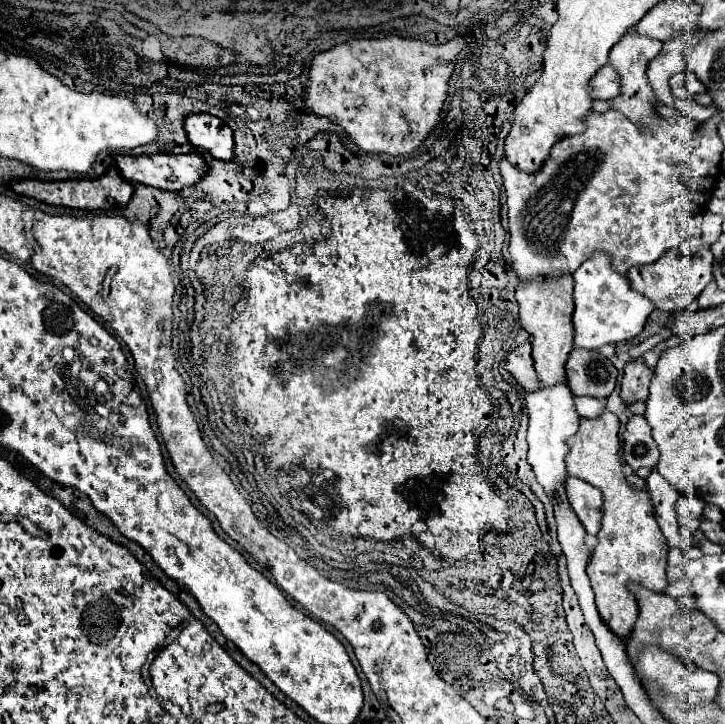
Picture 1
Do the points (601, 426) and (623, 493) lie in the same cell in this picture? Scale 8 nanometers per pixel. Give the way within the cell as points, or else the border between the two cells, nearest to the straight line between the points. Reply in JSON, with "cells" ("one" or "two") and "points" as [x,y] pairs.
{"cells":"one","points":[[593,460]]}

